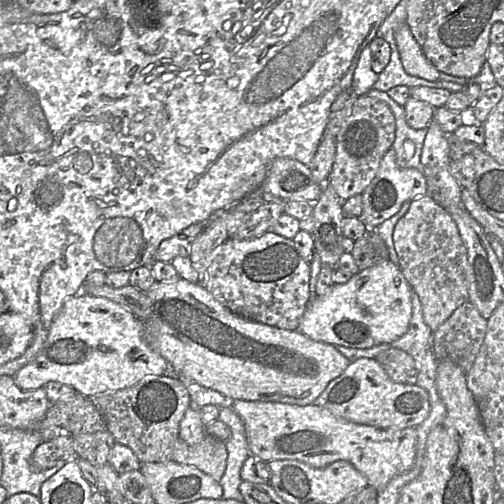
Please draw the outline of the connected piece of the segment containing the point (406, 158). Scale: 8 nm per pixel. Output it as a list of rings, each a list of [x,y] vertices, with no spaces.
[[[372,88],[366,95],[384,101],[394,114],[396,131],[392,149],[395,151],[398,166],[407,168],[407,165],[410,165],[421,171],[420,157],[427,128],[419,130],[411,128],[406,122],[404,108],[387,92]]]

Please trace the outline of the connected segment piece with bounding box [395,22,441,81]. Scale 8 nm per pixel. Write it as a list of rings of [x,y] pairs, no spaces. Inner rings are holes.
[[[405,22],[399,25],[395,40],[404,70],[409,75],[429,81],[441,80],[440,71],[427,59]]]

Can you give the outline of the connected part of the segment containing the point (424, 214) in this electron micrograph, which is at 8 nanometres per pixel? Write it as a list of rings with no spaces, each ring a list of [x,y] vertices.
[[[425,194],[411,201],[409,210],[397,222],[393,244],[399,267],[420,299],[424,321],[435,331],[458,307],[469,301],[467,250],[457,225],[445,208]]]

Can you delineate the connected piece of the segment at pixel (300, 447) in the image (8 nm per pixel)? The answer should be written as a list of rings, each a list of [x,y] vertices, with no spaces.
[[[234,400],[231,407],[243,421],[251,455],[264,462],[299,460],[312,467],[323,468],[335,461],[345,460],[367,478],[368,486],[373,486],[378,492],[382,491],[393,477],[408,472],[415,463],[417,448],[415,427],[380,429],[358,424],[338,417],[314,403],[300,406],[281,402]]]

